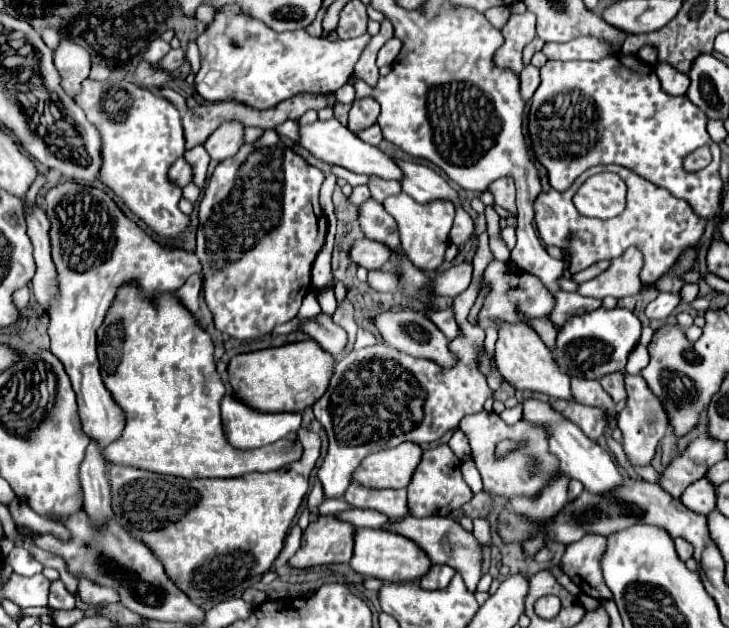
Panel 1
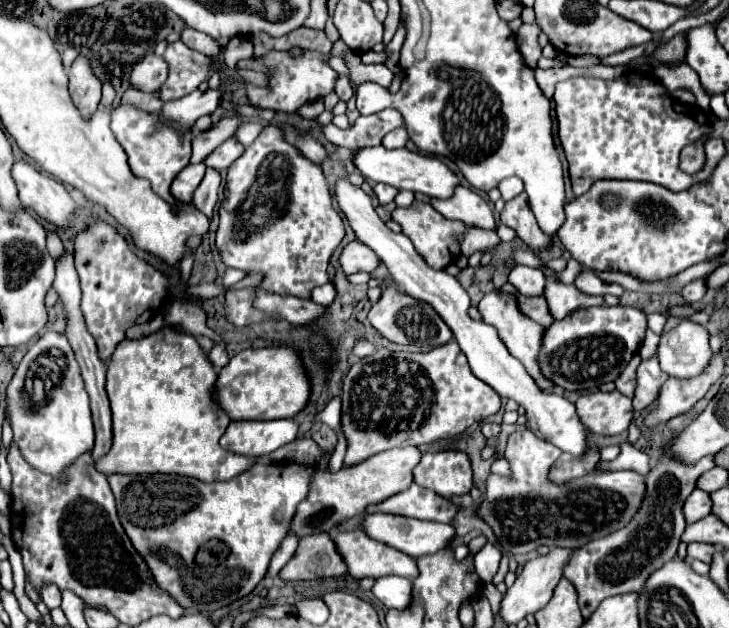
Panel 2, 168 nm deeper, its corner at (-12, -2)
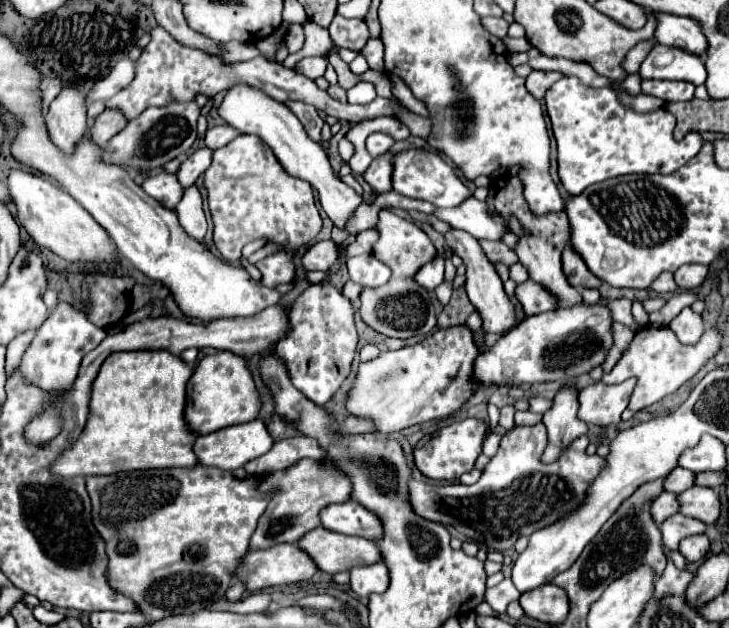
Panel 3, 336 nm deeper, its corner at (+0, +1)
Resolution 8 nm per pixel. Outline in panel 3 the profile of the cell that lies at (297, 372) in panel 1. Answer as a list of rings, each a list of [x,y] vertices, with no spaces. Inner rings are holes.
[[[218,352],[200,360],[188,382],[188,394],[186,394],[184,420],[192,432],[200,436],[208,432],[216,432],[226,426],[254,420],[258,412],[260,412],[258,392],[246,368],[244,358],[232,352]],[[190,384],[192,384],[192,394],[190,394]]]

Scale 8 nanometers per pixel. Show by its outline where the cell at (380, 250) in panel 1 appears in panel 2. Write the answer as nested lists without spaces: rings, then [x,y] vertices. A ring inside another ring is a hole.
[[[352,241],[344,247],[340,263],[342,263],[344,273],[352,275],[352,273],[358,273],[358,271],[372,273],[380,265],[380,259],[370,247],[364,247],[364,243]]]

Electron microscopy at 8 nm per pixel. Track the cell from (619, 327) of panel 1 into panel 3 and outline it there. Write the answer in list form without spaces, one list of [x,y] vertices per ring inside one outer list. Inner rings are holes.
[[[578,304],[524,318],[516,328],[500,336],[492,348],[478,354],[474,368],[476,376],[480,376],[480,386],[520,386],[546,380],[568,382],[580,374],[588,374],[604,362],[612,346],[610,324],[612,316],[602,304]]]

